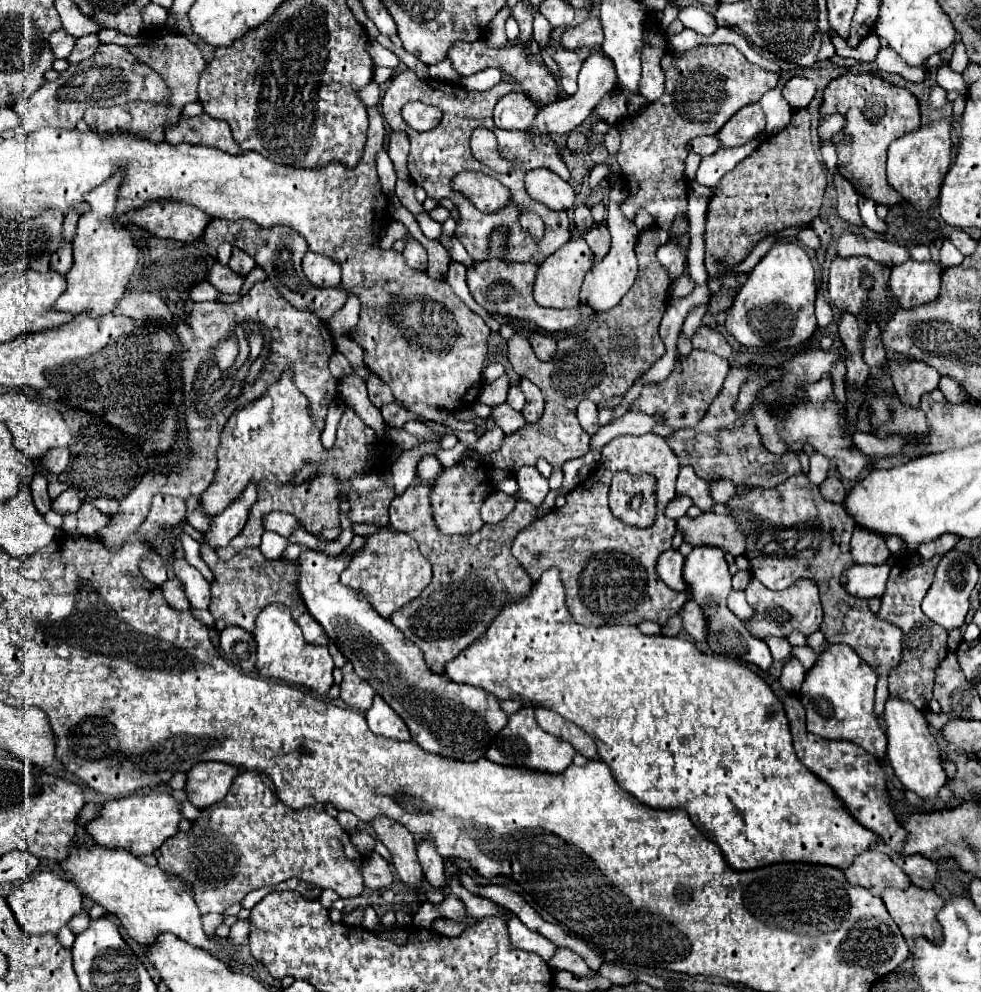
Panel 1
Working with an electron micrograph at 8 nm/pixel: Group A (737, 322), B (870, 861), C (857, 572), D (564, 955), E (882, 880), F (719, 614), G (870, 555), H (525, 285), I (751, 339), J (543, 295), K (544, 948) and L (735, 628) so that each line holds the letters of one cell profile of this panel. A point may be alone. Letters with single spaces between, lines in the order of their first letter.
A I
B E
C
D
F L
G
H
J
K

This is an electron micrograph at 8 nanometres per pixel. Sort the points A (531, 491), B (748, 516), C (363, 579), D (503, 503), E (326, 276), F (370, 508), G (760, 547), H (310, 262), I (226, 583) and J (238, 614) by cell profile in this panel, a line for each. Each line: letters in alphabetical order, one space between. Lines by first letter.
A
B G
C
D
E H
F
I J

